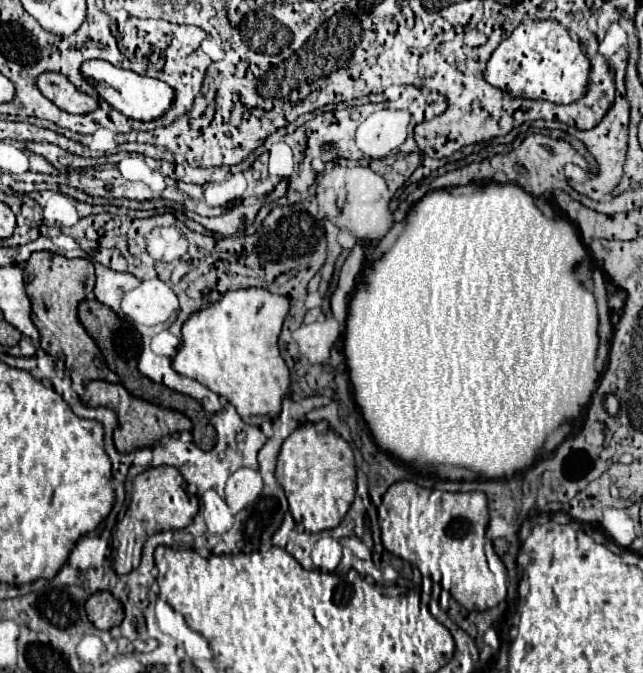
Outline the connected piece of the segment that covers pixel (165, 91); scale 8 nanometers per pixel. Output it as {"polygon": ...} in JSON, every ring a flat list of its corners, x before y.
{"polygon":[[88,60,80,66,80,72,90,82,90,86,98,92,100,98,104,98,112,108,116,108,118,112,122,112,124,116,134,118,134,120,148,122,148,120,160,118,168,110,168,106,172,104,172,98,174,98,172,88,168,84,164,84,162,80,156,80,150,76,140,76,132,70,112,66,106,60]]}

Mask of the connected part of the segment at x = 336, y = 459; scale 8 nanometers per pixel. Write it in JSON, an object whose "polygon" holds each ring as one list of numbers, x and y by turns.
{"polygon":[[326,421,301,424,282,444,276,478,286,492,294,520,302,524,306,532,336,528,356,494,356,466,352,448]]}

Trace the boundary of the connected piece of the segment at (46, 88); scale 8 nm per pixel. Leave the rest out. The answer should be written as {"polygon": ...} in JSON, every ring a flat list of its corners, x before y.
{"polygon":[[44,72,44,74,40,74,36,86,48,100,52,100,60,110,64,110,68,114,88,114,98,108,96,98,78,92,70,84,70,80,62,74]]}

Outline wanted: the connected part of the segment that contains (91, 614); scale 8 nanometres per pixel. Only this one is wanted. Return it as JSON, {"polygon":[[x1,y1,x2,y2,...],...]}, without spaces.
{"polygon":[[96,592,86,600,86,614,96,628,110,630,122,622,124,608,110,592]]}

